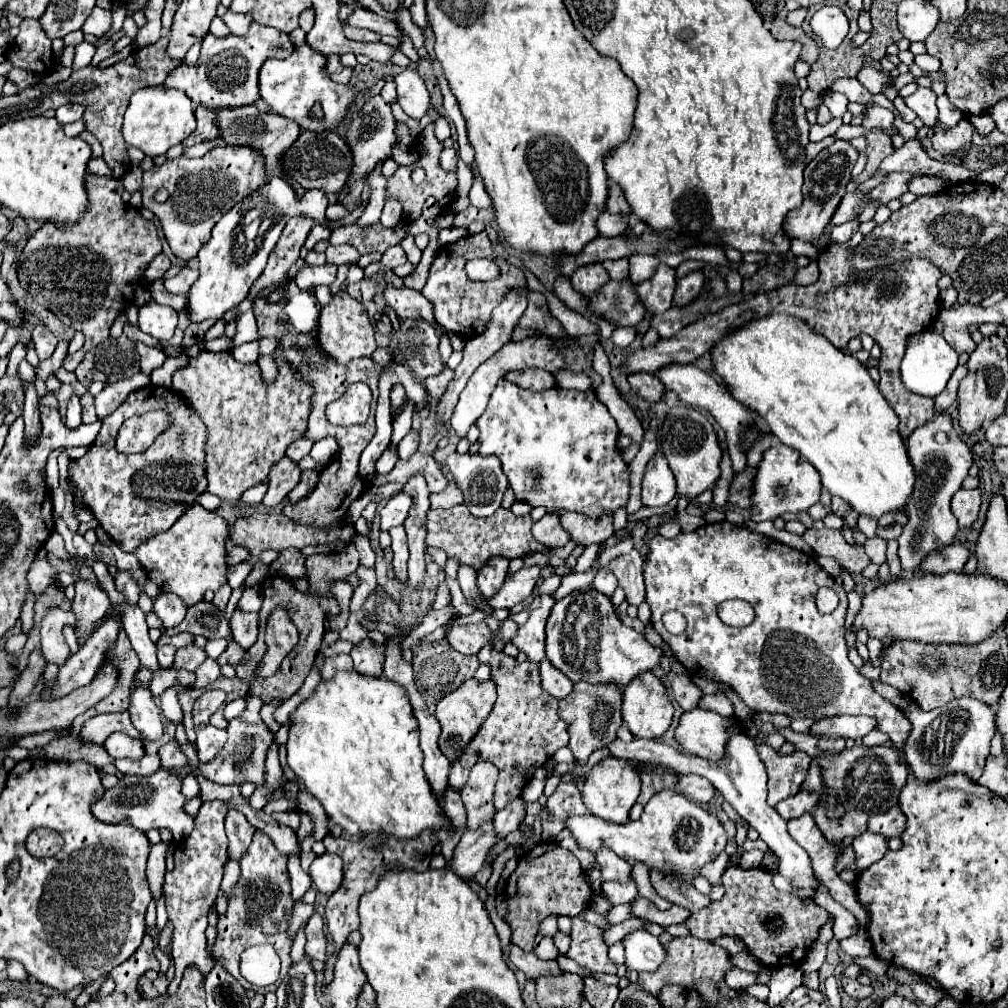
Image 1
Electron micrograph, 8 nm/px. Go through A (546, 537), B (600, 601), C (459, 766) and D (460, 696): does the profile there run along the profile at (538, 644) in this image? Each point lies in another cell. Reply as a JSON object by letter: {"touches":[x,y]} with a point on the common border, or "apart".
{"A":"apart","B":{"touches":[545,628]},"C":{"touches":[533,661]},"D":"apart"}

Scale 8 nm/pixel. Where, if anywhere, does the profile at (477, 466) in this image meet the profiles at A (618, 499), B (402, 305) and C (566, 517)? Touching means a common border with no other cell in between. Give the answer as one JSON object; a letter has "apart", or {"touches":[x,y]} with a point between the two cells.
{"A":{"touches":[500,464]},"B":"apart","C":"apart"}

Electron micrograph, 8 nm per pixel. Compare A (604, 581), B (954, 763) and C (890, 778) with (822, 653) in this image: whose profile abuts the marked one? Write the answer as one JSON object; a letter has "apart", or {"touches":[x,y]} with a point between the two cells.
{"A":"apart","B":{"touches":[909,728]},"C":{"touches":[895,746]}}

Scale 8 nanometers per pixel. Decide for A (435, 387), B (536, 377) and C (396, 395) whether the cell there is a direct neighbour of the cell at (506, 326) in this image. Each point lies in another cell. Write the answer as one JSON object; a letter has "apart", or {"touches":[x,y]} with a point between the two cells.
{"A":{"touches":[448,385]},"B":"apart","C":"apart"}

